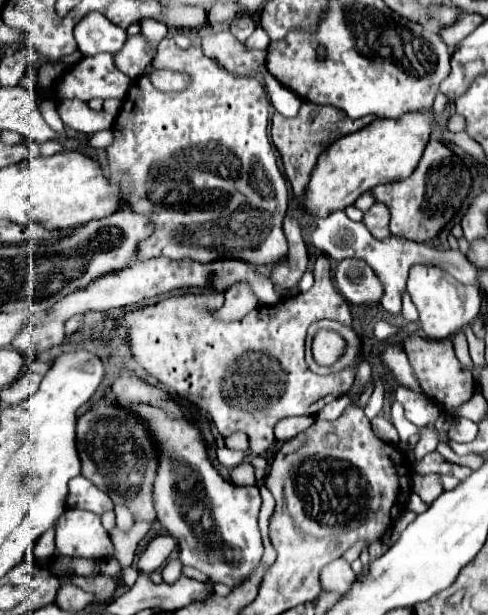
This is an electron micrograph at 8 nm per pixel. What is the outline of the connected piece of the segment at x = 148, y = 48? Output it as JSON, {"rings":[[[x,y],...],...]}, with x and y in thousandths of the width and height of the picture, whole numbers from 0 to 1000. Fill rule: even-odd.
{"rings":[[[289,55],[264,59],[248,85],[236,88],[236,107],[264,127],[279,130],[289,124],[305,124],[309,130],[318,130],[318,124],[330,117],[314,111],[318,85],[322,81]]]}

